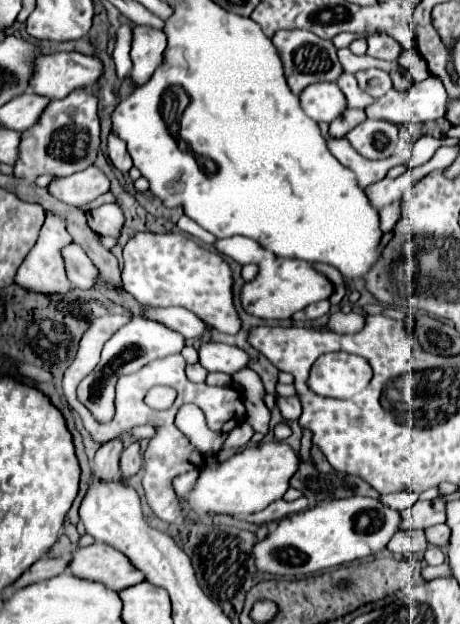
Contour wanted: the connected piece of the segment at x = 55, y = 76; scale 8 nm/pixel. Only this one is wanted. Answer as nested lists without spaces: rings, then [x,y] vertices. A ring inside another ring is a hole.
[[[76,51],[54,53],[38,57],[30,87],[38,95],[62,99],[76,89],[92,87],[102,75],[104,63],[94,55],[82,55]]]

